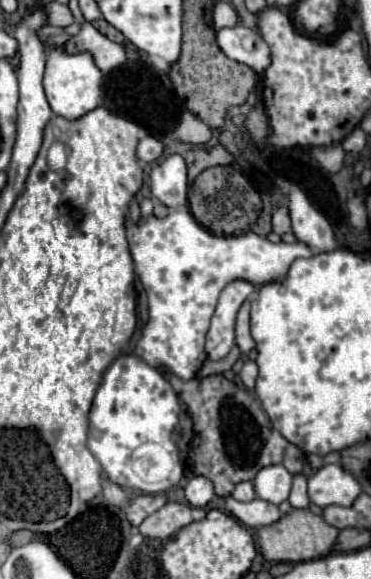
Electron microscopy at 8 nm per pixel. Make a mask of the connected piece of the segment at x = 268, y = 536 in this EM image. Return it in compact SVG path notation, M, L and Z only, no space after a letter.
M292 508L288 514L284 514L274 524L258 528L256 536L258 536L258 546L262 550L262 556L266 560L270 560L270 562L306 562L306 560L314 560L318 556L326 556L336 542L338 530L334 526L328 526L322 516L316 516L310 510Z

